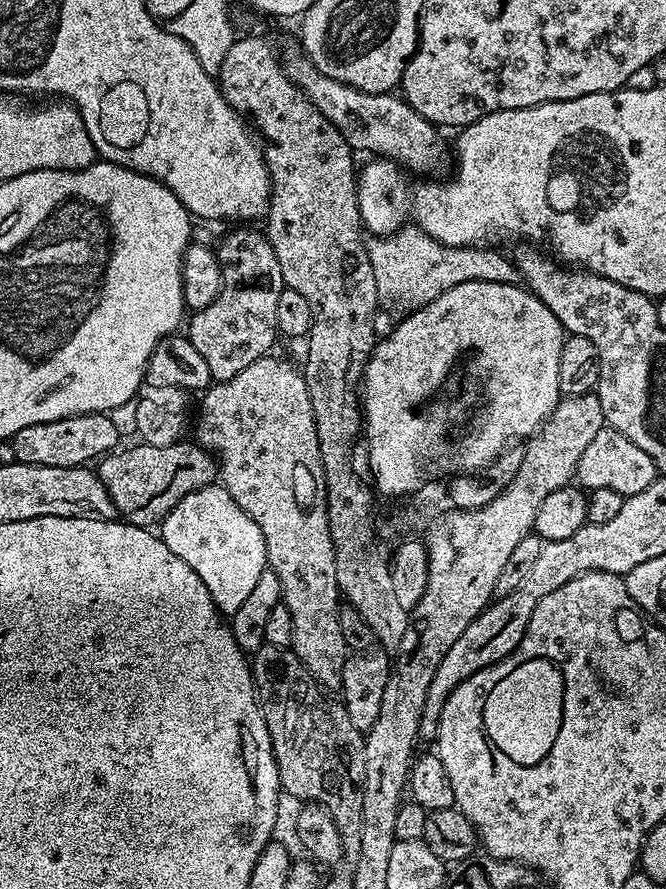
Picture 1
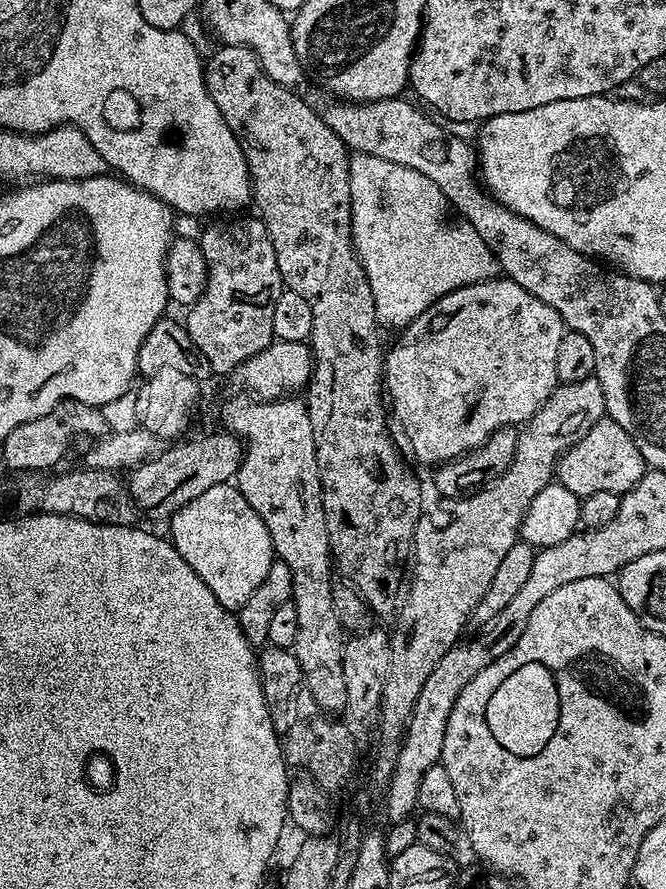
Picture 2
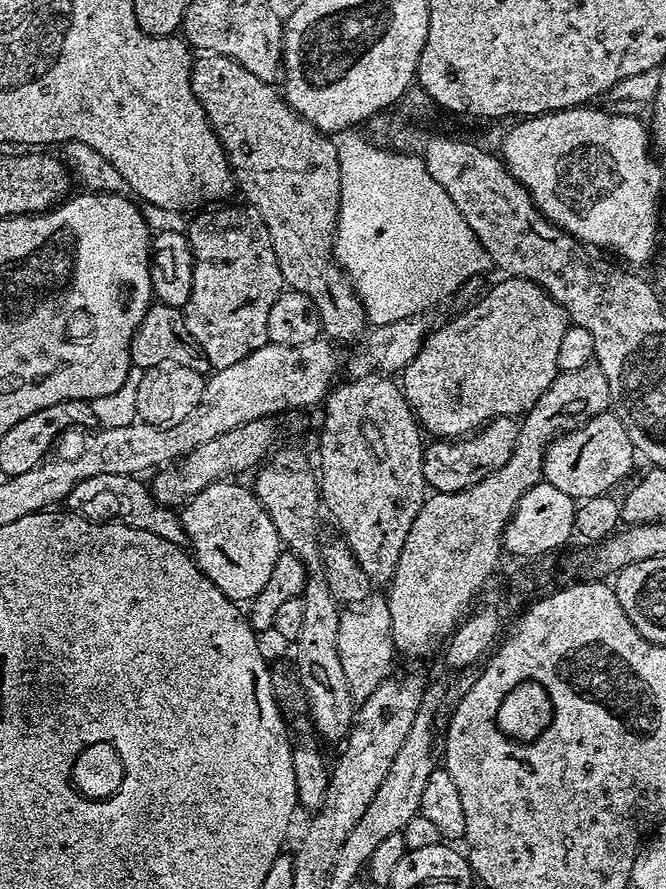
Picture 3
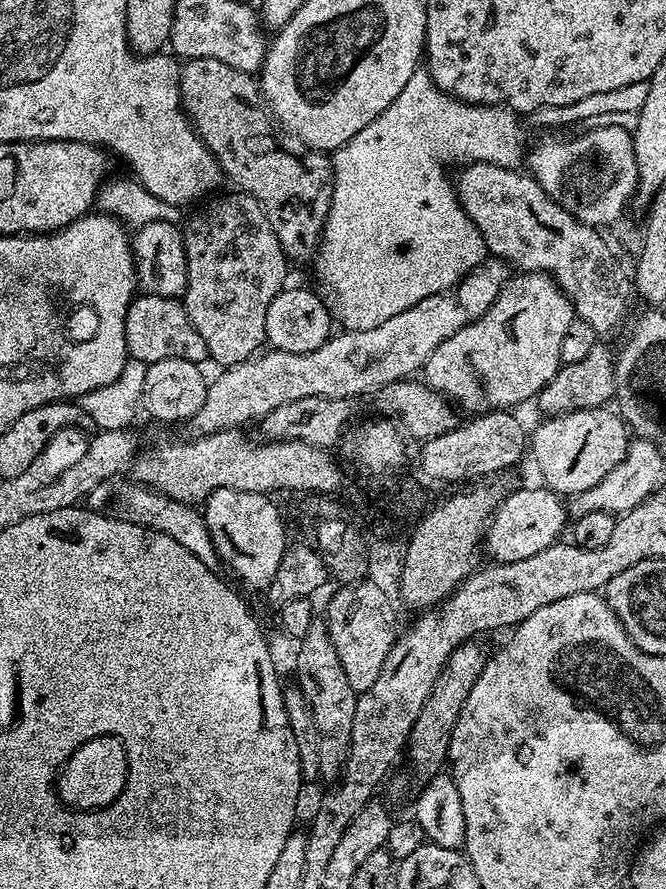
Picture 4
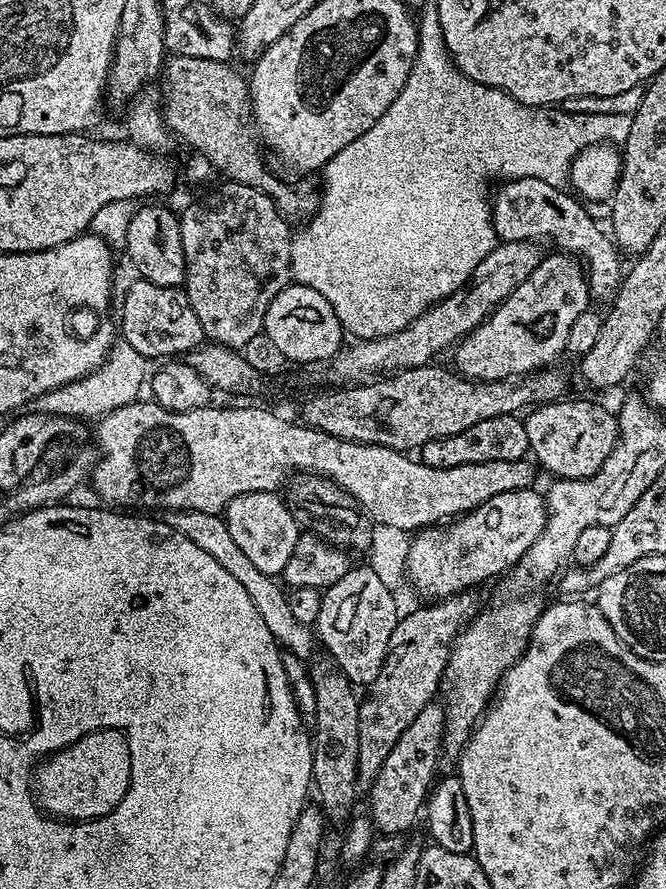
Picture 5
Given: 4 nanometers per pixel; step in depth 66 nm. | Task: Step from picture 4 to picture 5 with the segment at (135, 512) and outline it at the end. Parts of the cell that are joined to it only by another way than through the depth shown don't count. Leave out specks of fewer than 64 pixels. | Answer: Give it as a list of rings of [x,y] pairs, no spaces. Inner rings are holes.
[[[202,510],[168,512],[166,523],[172,528],[177,528],[182,534],[186,534],[186,538],[190,538],[190,542],[194,542],[201,550],[206,550],[206,554],[210,554],[210,558],[216,559],[236,581],[242,582],[246,594],[250,594],[250,602],[254,602],[254,610],[258,610],[258,614],[262,614],[262,622],[266,622],[266,630],[270,630],[270,634],[285,653],[293,652],[296,655],[293,657],[300,662],[308,662],[313,659],[312,651],[318,648],[318,637],[315,631],[307,624],[294,622],[294,614],[290,611],[285,589],[273,577],[262,574],[250,562],[250,558],[246,558],[246,554],[242,554],[242,550],[235,545],[234,538],[230,538],[223,515],[206,514]]]

